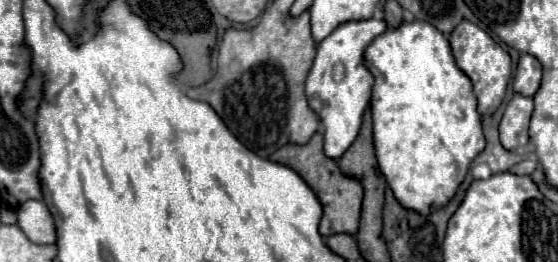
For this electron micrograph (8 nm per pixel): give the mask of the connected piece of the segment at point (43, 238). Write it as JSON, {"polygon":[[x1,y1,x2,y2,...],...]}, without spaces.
{"polygon":[[27,200,17,208,17,224,27,234,27,238,35,244,55,244,57,228,55,218,51,216,45,202]]}

